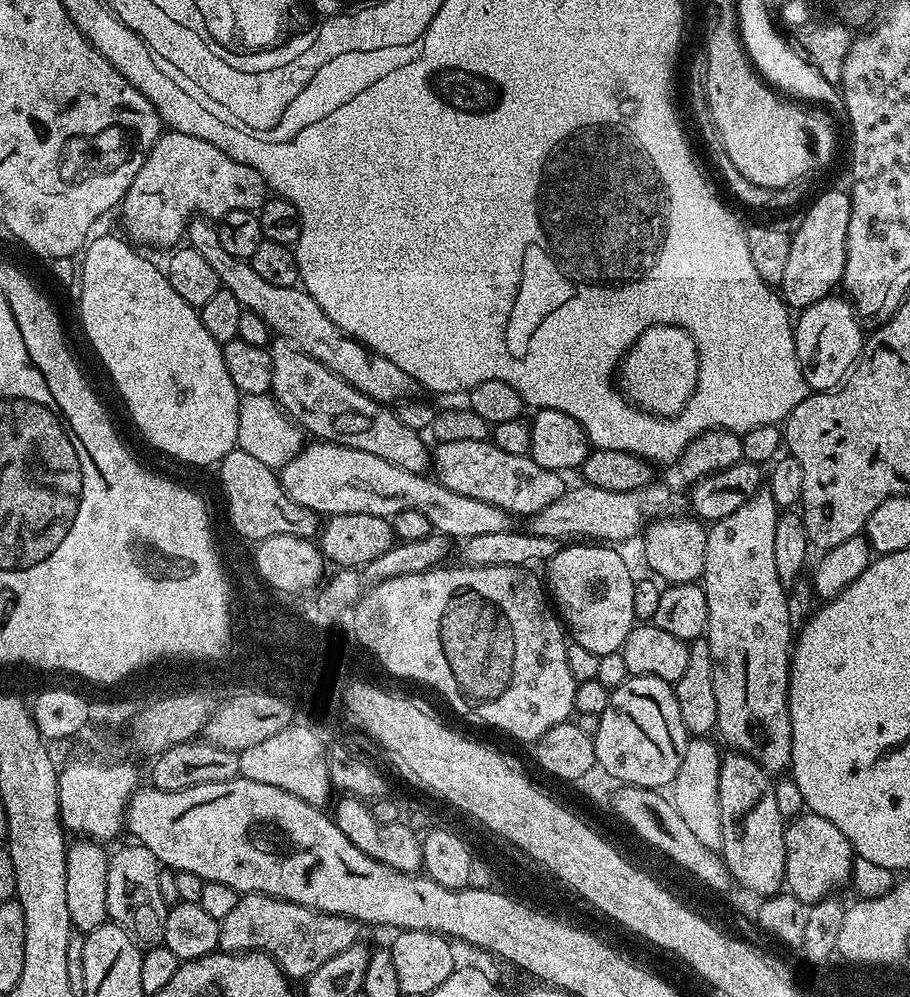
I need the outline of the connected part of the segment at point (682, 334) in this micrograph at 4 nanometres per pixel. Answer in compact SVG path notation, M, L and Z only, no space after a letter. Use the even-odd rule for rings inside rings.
M652 322L622 348L612 370L608 372L608 394L618 396L626 408L654 418L658 422L682 422L684 412L700 392L702 350L694 330L682 322Z

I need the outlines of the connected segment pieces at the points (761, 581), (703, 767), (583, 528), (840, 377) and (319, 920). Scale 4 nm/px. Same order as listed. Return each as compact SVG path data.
M762 486L754 498L734 514L726 514L726 518L715 521L708 528L706 538L706 566L702 577L702 587L706 594L706 606L708 607L708 630L706 639L710 646L710 654L714 658L714 698L718 702L718 718L716 719L715 731L724 735L724 740L729 749L746 754L758 762L770 774L784 774L789 771L792 762L792 731L790 730L790 710L788 709L788 675L792 669L792 650L794 647L794 631L791 628L790 618L793 609L788 609L789 593L782 586L778 578L778 570L774 567L774 526L778 526L778 518L781 509L777 507L774 494L768 486Z
M708 738L689 739L682 766L678 766L678 774L670 788L670 796L678 814L686 818L686 826L690 826L698 842L702 842L702 846L716 850L722 842L722 818L718 804L718 776L722 752L719 752L710 741Z
M653 482L644 488L629 492L615 492L602 490L593 484L577 483L577 488L569 487L557 500L552 502L546 510L531 517L530 532L538 536L549 536L561 542L616 542L612 540L632 540L640 531L647 529L652 521L659 520L665 514L680 514L685 511L686 500L679 496L672 488L664 484Z
M833 294L814 302L794 320L798 362L802 378L812 392L830 392L839 388L864 351L866 332L860 329L861 317L852 307L851 300L839 295Z
M257 892L241 895L238 906L220 921L222 952L265 952L276 960L284 975L293 981L303 981L318 966L330 962L334 954L342 954L351 944L361 939L362 925L358 920L338 914L326 914L289 900L263 896Z

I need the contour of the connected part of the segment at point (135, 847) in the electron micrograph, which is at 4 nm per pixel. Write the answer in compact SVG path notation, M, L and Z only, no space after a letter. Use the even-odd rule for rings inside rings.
M131 842L125 848L111 853L106 874L106 906L108 920L128 931L129 936L141 946L160 946L164 943L166 914L170 905L162 898L158 886L160 860L139 842Z

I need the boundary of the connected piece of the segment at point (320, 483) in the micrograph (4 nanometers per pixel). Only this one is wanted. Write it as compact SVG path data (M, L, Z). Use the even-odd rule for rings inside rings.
M305 443L300 453L279 469L278 475L286 494L290 494L298 506L306 506L324 518L338 514L374 514L391 518L402 514L402 510L418 510L418 514L426 514L433 530L456 542L510 528L509 513L498 506L490 506L490 502L454 494L454 490L431 475L402 470L402 466L386 462L386 458L341 444Z

